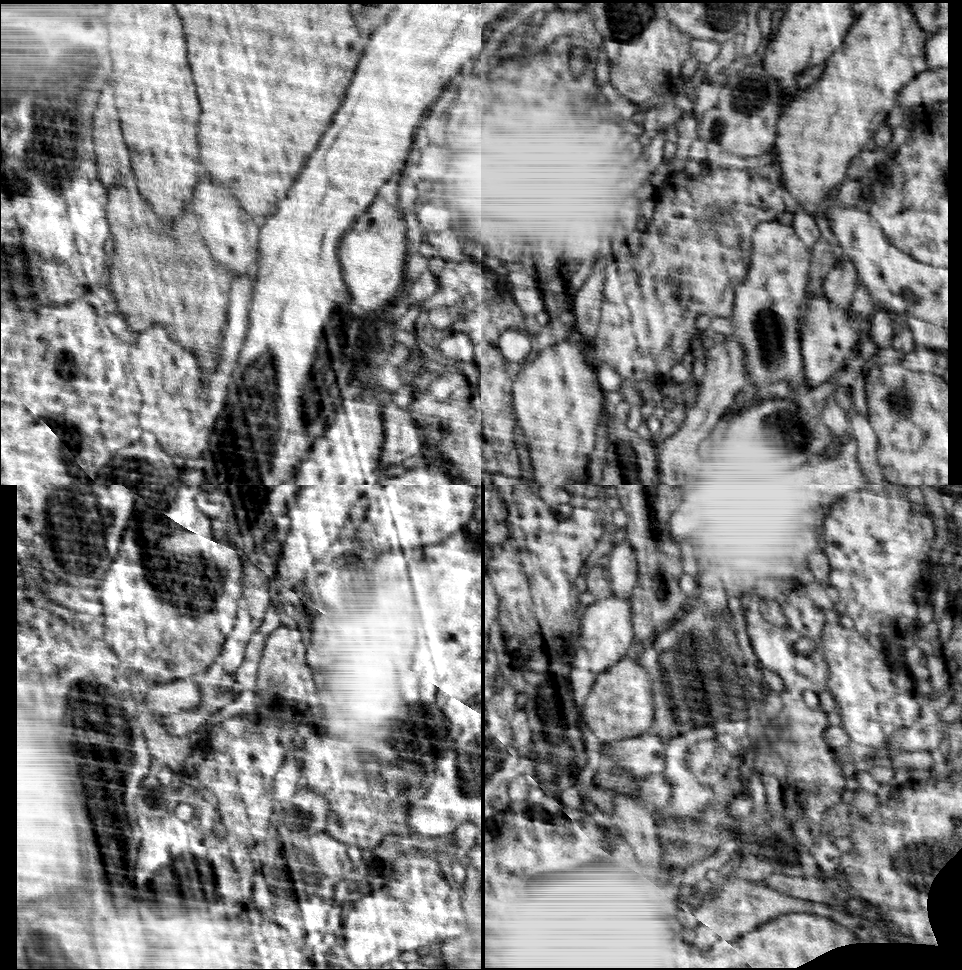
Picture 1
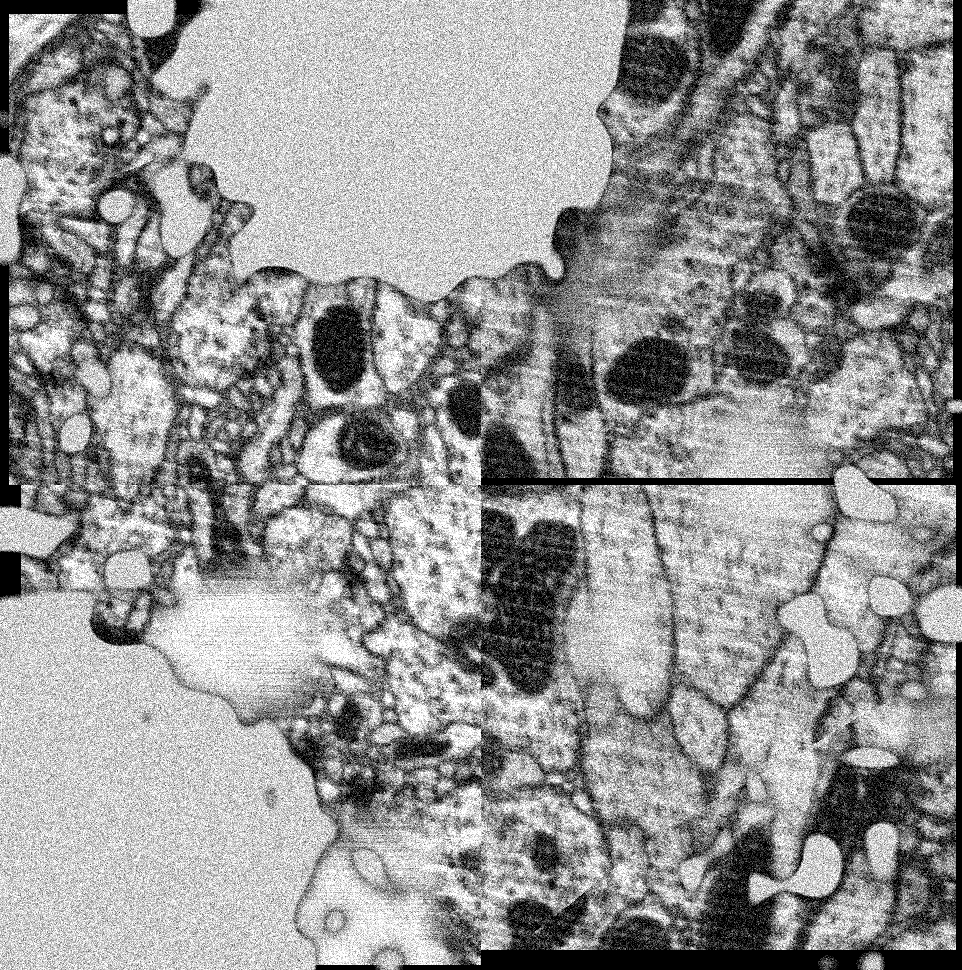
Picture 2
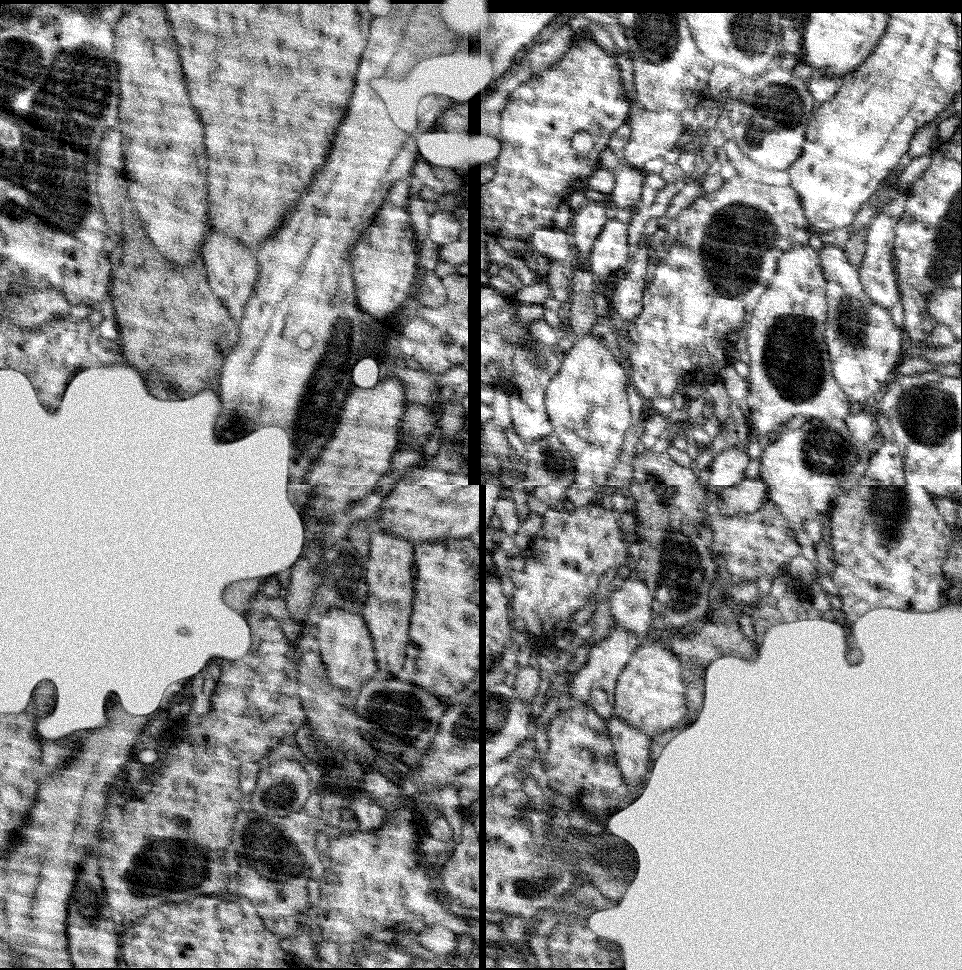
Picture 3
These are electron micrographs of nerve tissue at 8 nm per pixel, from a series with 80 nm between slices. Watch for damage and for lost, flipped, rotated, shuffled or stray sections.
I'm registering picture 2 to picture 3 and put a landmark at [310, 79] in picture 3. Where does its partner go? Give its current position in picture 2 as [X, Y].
[782, 550]

